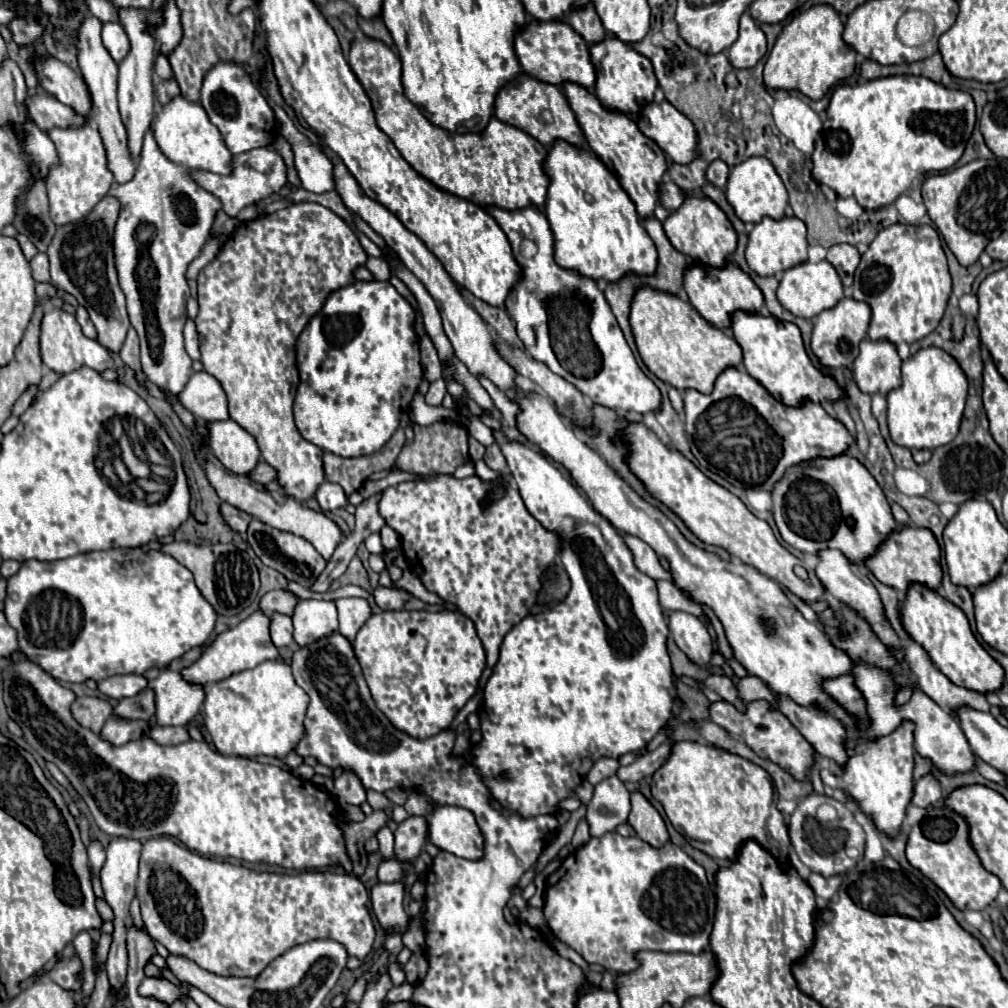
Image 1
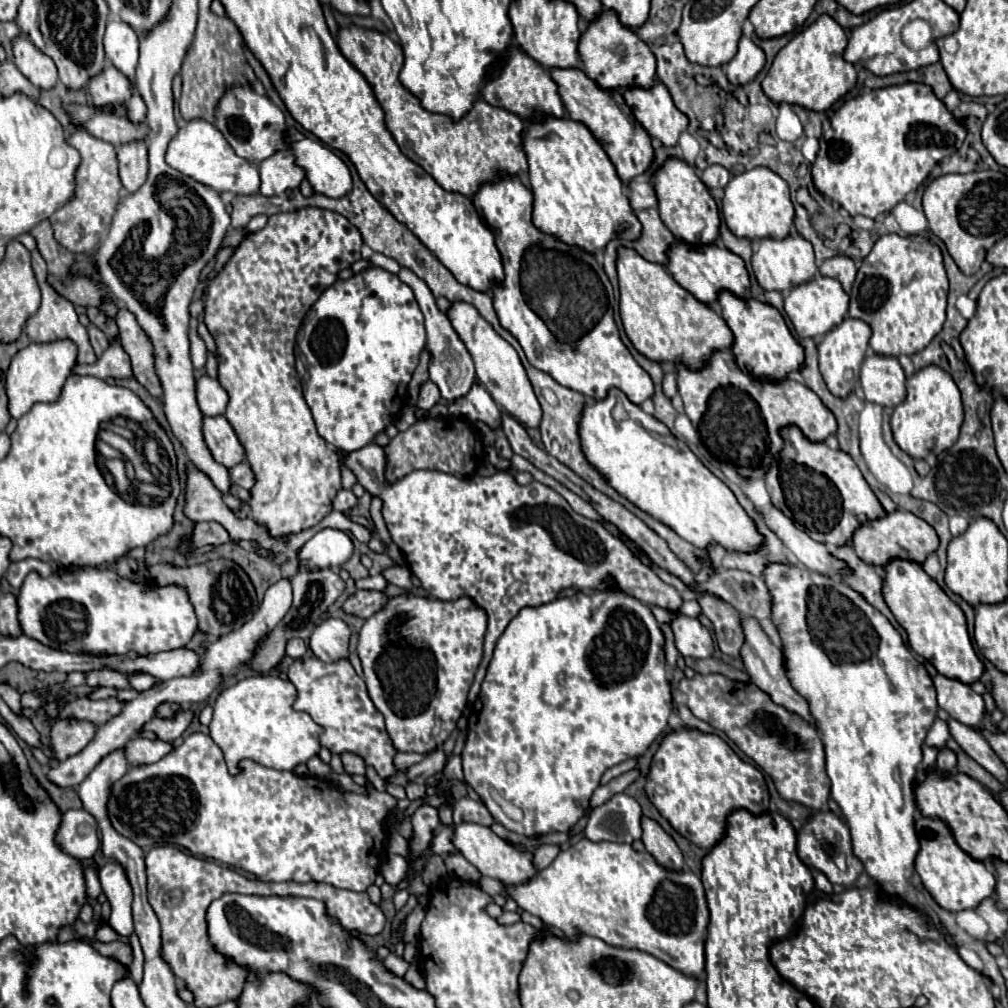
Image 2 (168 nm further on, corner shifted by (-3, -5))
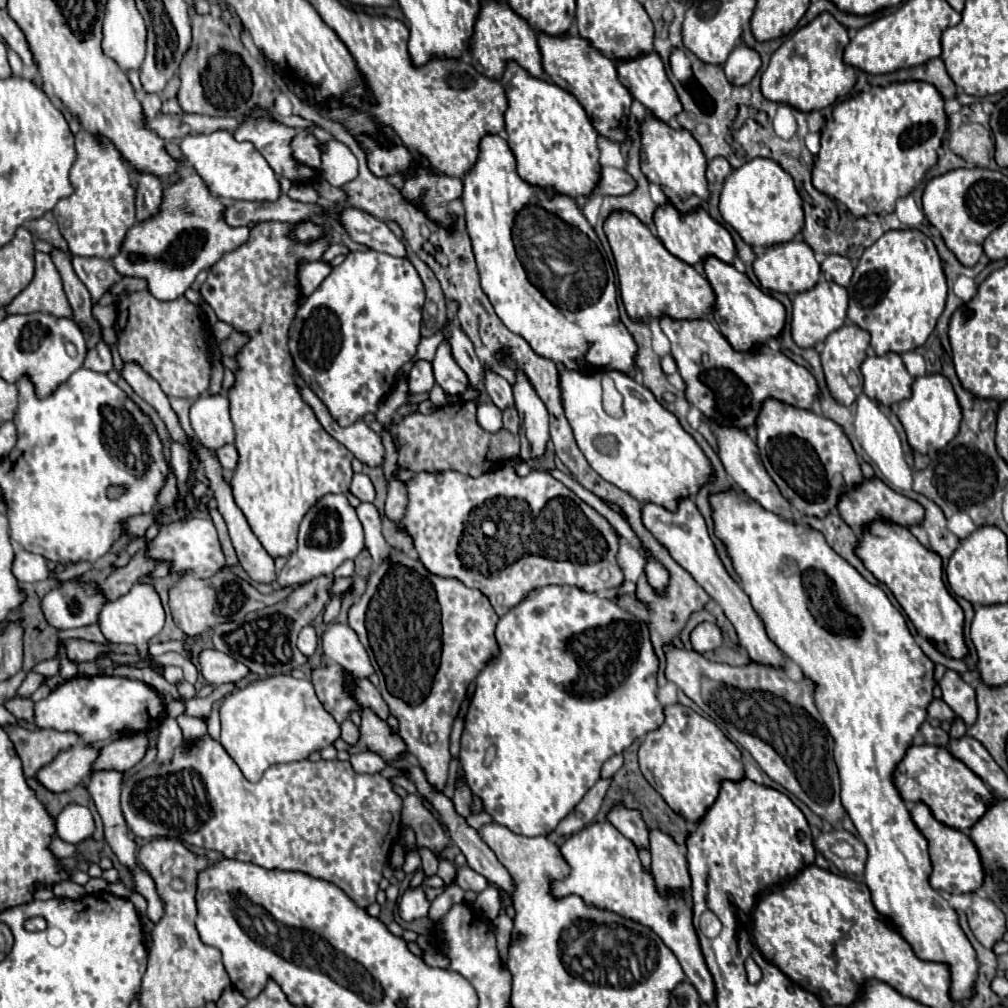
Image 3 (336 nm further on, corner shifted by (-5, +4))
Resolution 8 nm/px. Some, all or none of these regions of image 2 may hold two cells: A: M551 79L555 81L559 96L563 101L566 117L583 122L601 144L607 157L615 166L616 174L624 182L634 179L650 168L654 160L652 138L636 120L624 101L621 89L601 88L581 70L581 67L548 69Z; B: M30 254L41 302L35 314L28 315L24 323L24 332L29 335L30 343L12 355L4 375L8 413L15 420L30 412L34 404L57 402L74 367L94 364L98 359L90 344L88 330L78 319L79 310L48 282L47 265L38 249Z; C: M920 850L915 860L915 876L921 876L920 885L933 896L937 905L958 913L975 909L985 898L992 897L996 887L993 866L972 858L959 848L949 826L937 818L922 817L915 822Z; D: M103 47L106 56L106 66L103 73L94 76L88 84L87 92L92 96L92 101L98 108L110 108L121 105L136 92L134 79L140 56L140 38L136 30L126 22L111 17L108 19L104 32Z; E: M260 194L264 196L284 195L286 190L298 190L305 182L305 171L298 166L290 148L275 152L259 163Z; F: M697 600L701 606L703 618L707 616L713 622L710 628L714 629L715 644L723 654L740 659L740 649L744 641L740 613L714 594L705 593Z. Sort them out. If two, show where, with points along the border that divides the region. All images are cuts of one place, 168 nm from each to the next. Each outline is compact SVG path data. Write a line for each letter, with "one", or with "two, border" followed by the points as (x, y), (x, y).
A: one
B: two, border (30, 341), (50, 341), (52, 339), (68, 338), (77, 348), (76, 362), (78, 365)
C: one
D: two, border (106, 61), (109, 61), (132, 80)
E: one
F: one

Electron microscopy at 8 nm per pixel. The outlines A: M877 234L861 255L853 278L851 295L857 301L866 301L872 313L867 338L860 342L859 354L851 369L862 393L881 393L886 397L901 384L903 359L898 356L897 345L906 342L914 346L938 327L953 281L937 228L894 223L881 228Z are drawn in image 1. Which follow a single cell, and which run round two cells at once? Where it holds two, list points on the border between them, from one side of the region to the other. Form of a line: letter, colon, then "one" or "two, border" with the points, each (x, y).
A: two, border (867, 338), (874, 340), (886, 338), (896, 345)

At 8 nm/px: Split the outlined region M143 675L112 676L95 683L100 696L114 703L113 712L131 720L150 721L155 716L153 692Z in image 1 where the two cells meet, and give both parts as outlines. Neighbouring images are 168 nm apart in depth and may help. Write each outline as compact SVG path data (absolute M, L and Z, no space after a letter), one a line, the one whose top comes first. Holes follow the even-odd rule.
M143 675L112 676L96 682L95 689L100 696L112 702L120 702L121 699L136 697L138 693L144 692L144 689L148 688L148 682Z
M146 688L144 692L138 693L136 697L121 699L114 703L113 712L120 717L131 718L131 720L150 721L155 716L155 702L153 692Z

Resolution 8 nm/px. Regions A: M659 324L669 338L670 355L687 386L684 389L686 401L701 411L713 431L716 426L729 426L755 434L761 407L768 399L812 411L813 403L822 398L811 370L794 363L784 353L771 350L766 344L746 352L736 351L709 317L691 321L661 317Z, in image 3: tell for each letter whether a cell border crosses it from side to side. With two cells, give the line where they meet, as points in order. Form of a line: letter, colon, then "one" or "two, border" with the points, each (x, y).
A: one

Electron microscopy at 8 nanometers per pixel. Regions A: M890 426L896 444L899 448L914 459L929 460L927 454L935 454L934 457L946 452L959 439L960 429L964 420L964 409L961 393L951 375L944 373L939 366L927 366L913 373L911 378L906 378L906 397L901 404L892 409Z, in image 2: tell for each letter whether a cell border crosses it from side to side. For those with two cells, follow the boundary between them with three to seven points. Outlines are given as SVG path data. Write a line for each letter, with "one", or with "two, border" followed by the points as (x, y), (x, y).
A: one

